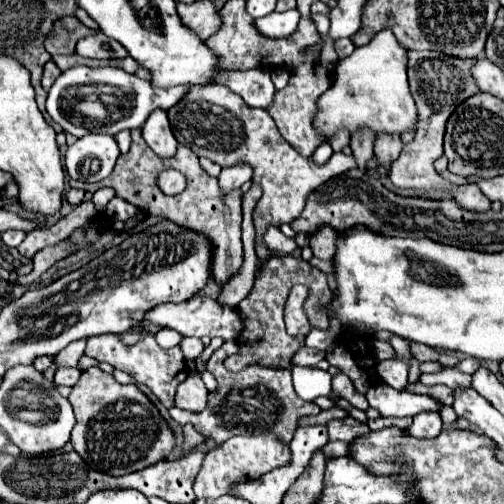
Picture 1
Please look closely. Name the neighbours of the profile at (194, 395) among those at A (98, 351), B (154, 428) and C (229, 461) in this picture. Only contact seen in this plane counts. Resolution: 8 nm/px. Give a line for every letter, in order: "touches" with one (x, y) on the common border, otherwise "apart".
A: touches (177, 386)
B: apart
C: apart

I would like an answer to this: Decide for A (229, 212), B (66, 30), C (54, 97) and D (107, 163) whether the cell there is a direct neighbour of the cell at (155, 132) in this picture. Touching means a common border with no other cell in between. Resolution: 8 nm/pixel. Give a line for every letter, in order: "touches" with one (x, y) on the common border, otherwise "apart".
A: touches (154, 151)
B: apart
C: touches (150, 113)
D: apart

